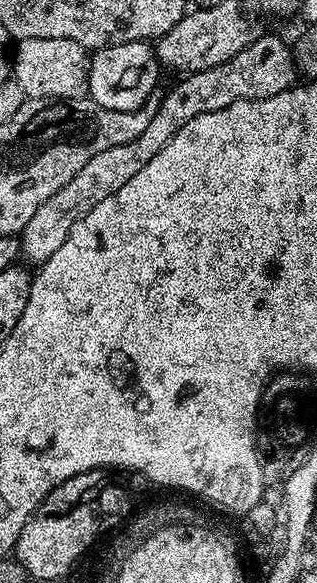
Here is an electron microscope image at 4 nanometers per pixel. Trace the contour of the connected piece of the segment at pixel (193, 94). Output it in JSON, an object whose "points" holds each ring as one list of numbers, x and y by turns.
{"points":[[265,35,236,53,232,61,224,61,214,68,179,78,182,80,166,96,161,96,156,115,152,121,148,121,144,133,140,133,136,141,128,141,128,145,116,145,116,149,104,149,104,153,96,153,96,157,92,157,92,161,88,161,88,165,84,165,84,169,80,169,80,173,76,173,76,177,64,185,64,189,56,189,56,193,52,193,52,197,48,197,48,201,36,209,32,221,24,225,20,236,21,258,26,258,27,264,46,263,48,257,52,257,52,253,64,245,72,225,76,225,76,221,100,205,104,197,116,193,120,185,128,185,128,181,132,181,132,177,136,177,136,173,140,173,140,169,144,169,144,165,148,165,148,161,152,161,152,157,156,157,156,153,160,153,160,149,164,149,164,145,168,145,168,141,172,141,172,137,176,137,176,133,180,133,180,129,192,121,192,117,224,109,241,99,263,99,281,91,289,91,295,86,296,68,291,44,285,43,278,35]]}

